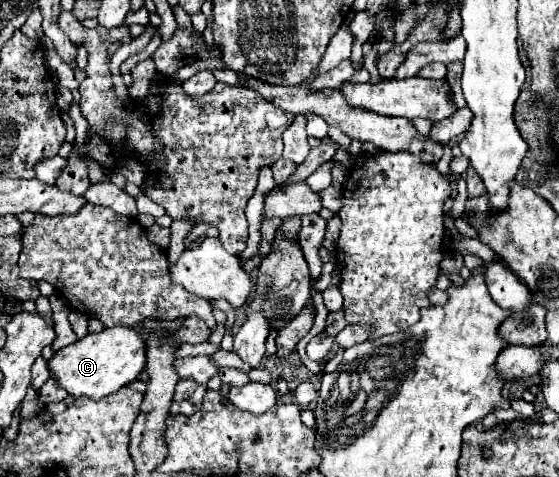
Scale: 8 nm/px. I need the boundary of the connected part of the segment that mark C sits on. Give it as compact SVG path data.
M112 327L100 333L88 333L84 339L64 347L54 353L50 363L50 375L62 385L70 395L88 395L92 399L102 399L120 387L132 383L144 369L146 345L136 329Z

